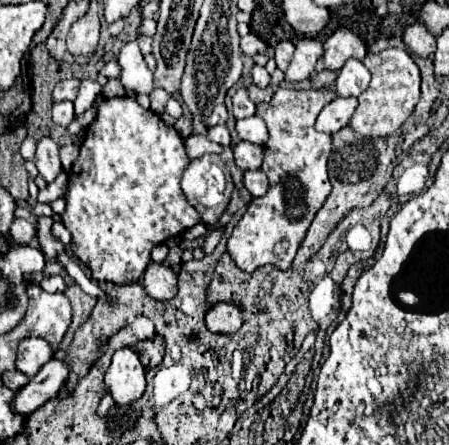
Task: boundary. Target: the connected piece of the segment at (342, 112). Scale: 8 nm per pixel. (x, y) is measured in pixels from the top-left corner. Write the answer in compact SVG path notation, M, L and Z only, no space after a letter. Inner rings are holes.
M337 97L321 109L315 129L329 135L337 133L339 129L349 125L349 119L355 109L357 109L357 97Z

